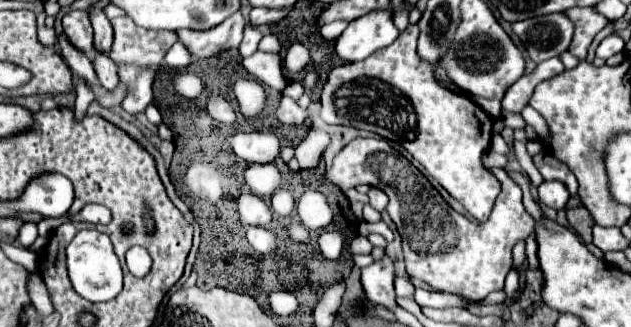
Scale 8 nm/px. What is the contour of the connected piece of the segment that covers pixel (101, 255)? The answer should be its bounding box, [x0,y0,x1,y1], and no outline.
[67,229,123,301]

